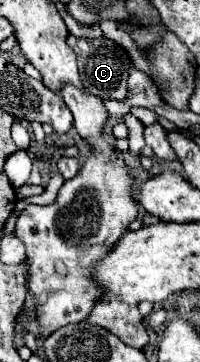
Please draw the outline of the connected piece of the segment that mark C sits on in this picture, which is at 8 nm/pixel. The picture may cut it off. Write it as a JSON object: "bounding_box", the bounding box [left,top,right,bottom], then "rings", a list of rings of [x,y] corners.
{"bounding_box":[68,36,130,102],"rings":[[[68,36],[68,46],[76,52],[78,56],[78,70],[82,76],[82,84],[84,88],[106,100],[118,100],[124,102],[128,96],[128,70],[130,70],[130,56],[128,52],[124,52],[116,42],[108,40],[108,38],[96,38],[96,40],[88,40],[88,38],[76,38],[76,36]]]}

